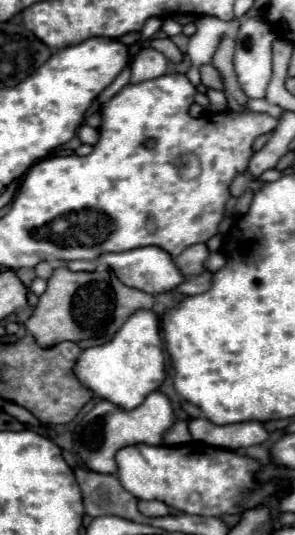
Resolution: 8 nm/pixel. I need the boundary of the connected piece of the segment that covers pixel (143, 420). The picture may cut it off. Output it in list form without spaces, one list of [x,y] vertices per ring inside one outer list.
[[[150,393],[142,405],[138,405],[136,409],[120,409],[118,405],[102,399],[94,405],[92,411],[86,413],[86,417],[82,419],[82,423],[76,427],[76,449],[82,457],[82,461],[86,463],[88,469],[96,471],[96,473],[110,473],[114,475],[118,471],[116,465],[116,453],[124,447],[130,445],[138,445],[138,443],[146,443],[146,445],[162,445],[164,443],[164,435],[172,429],[176,417],[174,417],[174,409],[170,399],[162,393]]]

